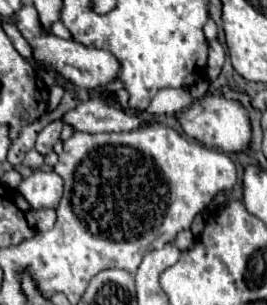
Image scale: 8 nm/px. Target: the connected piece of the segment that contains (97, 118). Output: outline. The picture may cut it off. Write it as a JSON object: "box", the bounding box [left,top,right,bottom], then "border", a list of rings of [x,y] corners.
{"box":[62,98,148,132],"border":[[[102,98],[82,102],[76,110],[66,112],[62,120],[82,132],[132,132],[148,124],[138,116],[130,116],[124,110],[114,108]]]}

